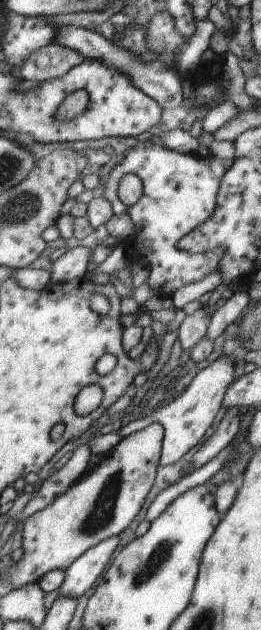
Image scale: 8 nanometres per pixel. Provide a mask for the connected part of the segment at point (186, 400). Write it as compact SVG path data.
M223 355L217 361L211 362L211 365L204 370L201 370L184 394L169 401L151 414L148 413L130 422L116 433L125 438L136 431L145 429L152 423L162 423L166 429L166 436L161 465L176 464L180 458L187 457L194 447L202 446L203 442L208 438L208 430L214 426L214 420L218 418L222 405L226 402L226 395L236 382L234 378L236 378L234 357Z

